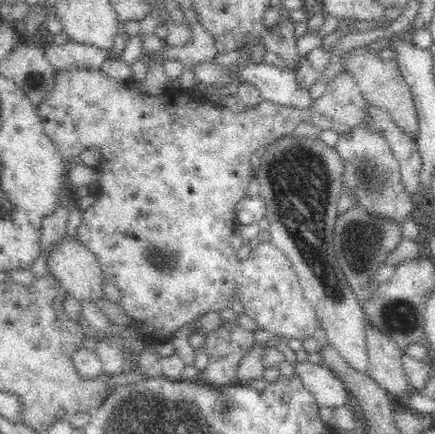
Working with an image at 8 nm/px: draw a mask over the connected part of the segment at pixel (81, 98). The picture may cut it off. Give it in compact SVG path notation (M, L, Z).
M73 65L66 69L56 70L53 75L53 84L51 90L45 94L43 100L36 106L38 116L42 121L42 128L46 136L55 144L58 149L61 159L68 164L82 164L77 159L88 149L95 148L99 150L100 166L93 170L95 171L95 184L97 188L93 190L95 194L91 194L89 186L83 188L76 188L72 191L74 202L80 206L83 212L81 226L78 228L79 239L89 247L89 251L96 255L98 264L104 277L115 285L119 290L119 302L116 302L121 314L127 318L127 322L115 323L117 328L105 330L101 335L100 340L96 339L91 347L94 353L102 363L103 372L106 376L121 376L121 374L131 374L139 364L139 351L133 347L133 340L140 340L143 344L162 344L166 341L171 341L171 338L177 334L181 328L193 328L197 331L197 324L203 316L207 314L221 314L227 308L231 309L233 302L237 302L241 308L244 308L244 315L251 320L255 320L258 328L276 334L281 340L302 340L307 341L313 339L313 334L317 329L318 323L314 310L307 304L303 298L299 281L289 265L289 261L277 251L269 241L259 241L259 243L252 247L251 253L245 260L238 258L234 248L231 246L231 236L234 234L234 224L236 223L235 210L237 204L245 198L246 191L249 187L249 168L251 168L251 158L253 154L262 148L265 148L272 141L293 133L301 122L309 122L311 125L317 125L323 130L331 129L338 135L349 135L356 129L363 131L373 131L373 133L381 133L382 130L374 126L374 118L372 112L369 110L369 105L362 99L359 89L353 79L342 72L337 75L332 82L329 83L323 94L315 101L313 108L309 111L301 111L298 108L277 104L275 101L269 99L261 99L257 101L256 105L245 105L233 110L229 107L217 108L211 104L203 104L199 100L195 100L196 95L187 96L187 92L175 92L175 96L171 96L170 100L163 100L163 96L150 95L141 89L134 87L137 81L134 78L128 78L124 83L117 82L111 77L108 77L102 69L95 69L87 65Z

